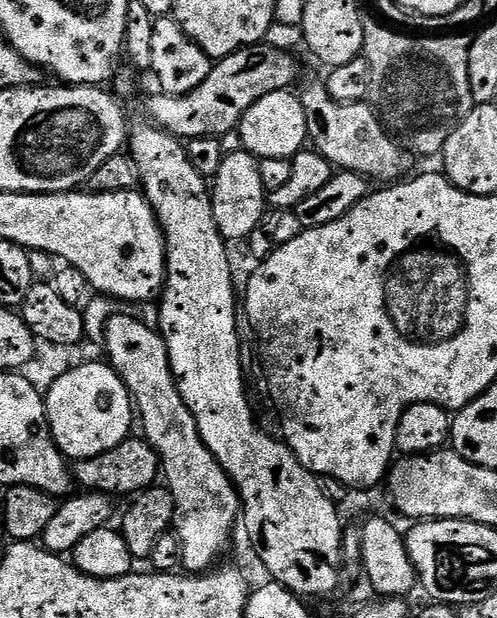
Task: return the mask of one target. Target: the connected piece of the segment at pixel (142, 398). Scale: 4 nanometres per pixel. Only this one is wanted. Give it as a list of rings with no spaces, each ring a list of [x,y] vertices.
[[[114,314],[104,327],[102,347],[108,351],[107,359],[112,369],[122,378],[122,382],[132,394],[139,427],[140,424],[144,427],[143,439],[147,440],[153,450],[160,455],[163,483],[170,490],[170,494],[174,494],[176,513],[172,522],[175,534],[182,542],[181,565],[189,573],[203,574],[217,563],[215,560],[232,544],[232,531],[238,528],[238,517],[242,512],[236,488],[214,458],[214,454],[210,454],[206,442],[202,442],[198,426],[194,422],[194,414],[190,414],[186,402],[182,402],[182,394],[172,376],[166,342],[161,338],[159,331],[153,325],[151,328],[150,325],[143,324],[132,316]]]

